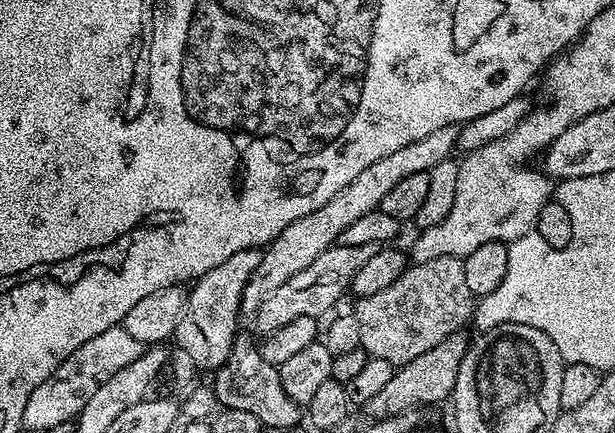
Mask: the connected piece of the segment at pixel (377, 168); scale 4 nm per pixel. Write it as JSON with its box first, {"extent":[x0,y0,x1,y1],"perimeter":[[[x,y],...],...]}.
{"extent":[241,124,457,315],"perimeter":[[[444,124],[438,127],[438,131],[430,131],[426,139],[406,143],[406,147],[385,155],[384,158],[378,159],[378,163],[370,163],[370,167],[366,167],[362,175],[354,179],[354,183],[343,186],[340,193],[334,195],[334,199],[330,199],[330,203],[318,207],[318,211],[312,211],[302,219],[294,219],[294,223],[290,223],[290,227],[286,227],[282,235],[274,238],[261,252],[258,267],[254,267],[254,275],[250,275],[250,283],[246,283],[246,291],[242,291],[241,314],[255,315],[267,296],[278,291],[278,287],[282,287],[286,279],[298,275],[298,271],[304,270],[305,267],[310,267],[310,263],[314,263],[314,259],[318,259],[322,251],[337,244],[343,238],[340,236],[351,225],[358,224],[367,213],[375,214],[380,208],[382,199],[386,199],[386,195],[402,179],[410,175],[426,173],[438,163],[449,160],[456,149],[457,132],[457,126]]]}

